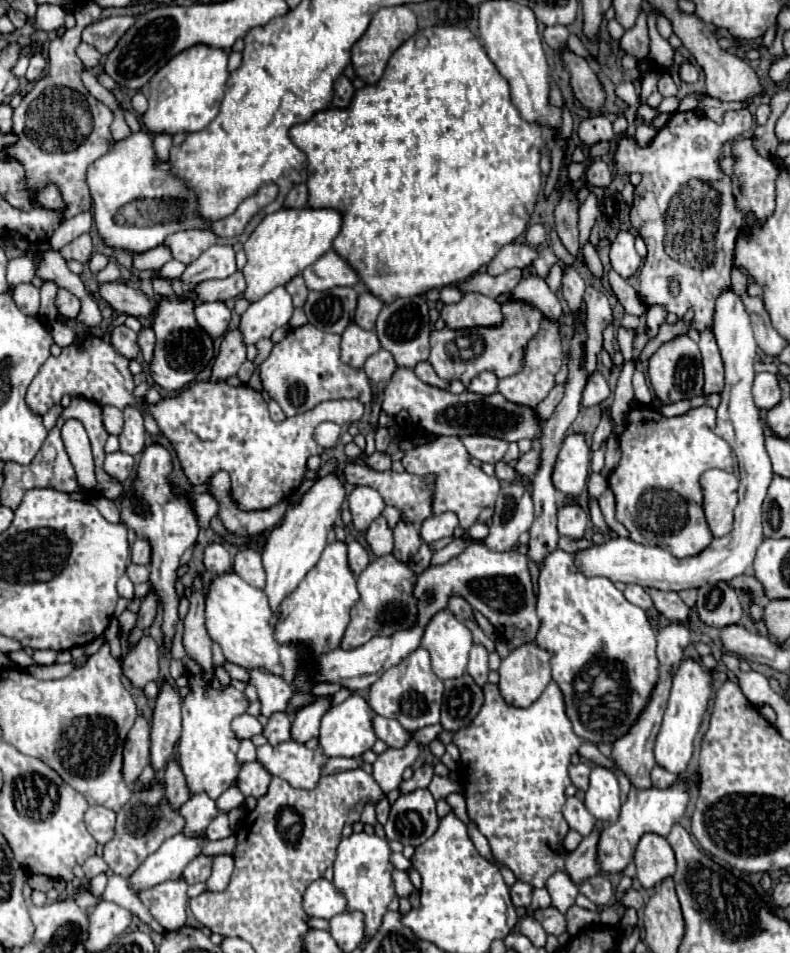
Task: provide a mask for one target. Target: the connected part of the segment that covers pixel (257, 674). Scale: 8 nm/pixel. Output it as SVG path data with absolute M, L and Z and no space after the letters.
M249 668L249 684L257 688L263 716L271 716L273 712L283 712L287 708L287 700L293 694L291 686L281 676L269 674L261 668Z

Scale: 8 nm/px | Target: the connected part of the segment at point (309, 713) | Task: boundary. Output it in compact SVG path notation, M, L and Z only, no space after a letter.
M321 696L321 698L317 698L315 704L311 704L307 708L301 708L293 718L293 730L291 730L293 740L305 744L311 738L317 738L321 718L327 712L327 708L329 708L329 698L327 696Z

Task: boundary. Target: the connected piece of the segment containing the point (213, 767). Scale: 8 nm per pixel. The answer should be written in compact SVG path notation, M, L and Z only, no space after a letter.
M187 660L187 670L191 674L191 694L183 698L183 734L177 746L177 762L185 774L191 794L205 792L209 794L209 798L217 800L237 780L239 774L235 756L239 750L239 740L231 732L231 720L243 714L249 702L245 700L243 692L235 690L233 686L227 686L223 690L205 690L205 682L201 680L201 668L193 660Z

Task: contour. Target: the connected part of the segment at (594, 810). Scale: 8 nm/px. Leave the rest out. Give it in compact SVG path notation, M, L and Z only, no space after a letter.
M595 766L591 770L589 788L585 792L585 808L603 824L613 824L619 818L619 782L615 774L603 766Z

